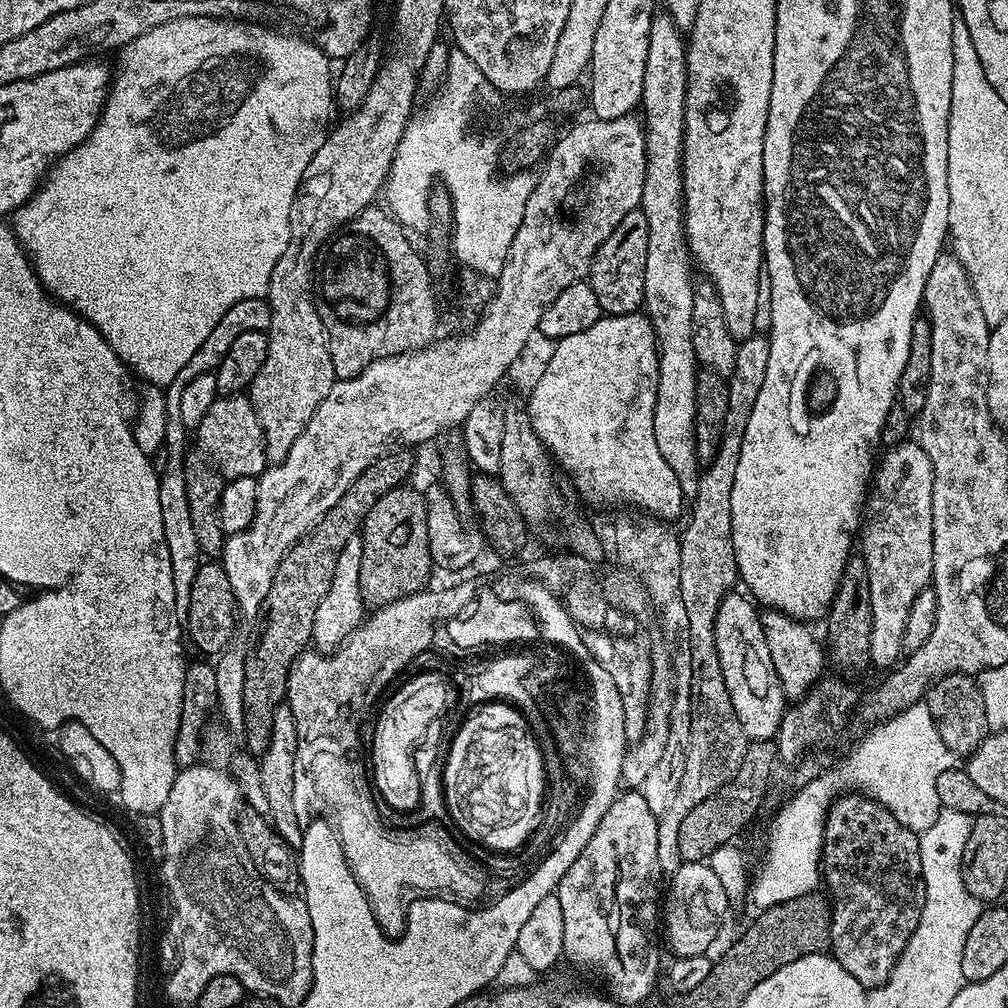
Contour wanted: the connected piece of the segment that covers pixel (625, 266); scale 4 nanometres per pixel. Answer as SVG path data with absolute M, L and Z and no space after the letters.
M640 208L630 210L618 226L614 226L614 234L602 242L592 260L592 268L586 277L592 285L594 298L598 298L601 313L613 316L631 316L641 311L644 302L644 283L646 282L646 214Z

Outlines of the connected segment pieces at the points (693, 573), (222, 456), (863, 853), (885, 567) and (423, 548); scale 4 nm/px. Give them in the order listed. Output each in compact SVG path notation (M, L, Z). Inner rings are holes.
M753 334L739 341L734 360L734 370L728 381L728 409L724 423L724 437L718 446L718 454L713 460L707 461L701 471L698 482L698 494L691 497L690 511L687 513L688 525L684 532L679 533L680 549L682 550L682 602L686 605L686 614L690 618L690 670L692 671L692 729L690 730L690 750L686 754L686 774L682 774L682 786L678 786L678 794L674 802L666 810L666 814L658 817L658 866L665 877L671 878L684 865L681 851L678 850L678 830L681 829L682 818L690 813L704 798L709 798L724 783L730 782L742 766L742 754L746 754L750 743L748 736L742 730L742 722L734 714L734 706L730 702L730 694L726 690L726 678L722 678L722 666L718 662L718 646L714 642L714 618L718 618L718 606L722 606L722 598L726 598L738 584L736 559L734 558L734 542L732 541L732 523L730 522L730 493L734 491L734 470L738 467L738 454L742 450L742 434L746 430L746 418L750 418L750 410L754 410L754 398L758 398L758 390L762 390L762 382L766 379L766 362L770 362L770 346L767 335Z
M217 395L210 410L206 410L206 418L202 418L202 422L194 429L194 436L200 443L199 451L206 454L207 459L215 464L221 475L228 480L247 476L258 478L264 469L269 467L264 431L247 395Z
M849 791L837 796L828 807L818 872L821 877L824 875L824 884L828 887L826 892L830 897L830 954L846 974L854 974L854 978L858 978L865 990L874 989L890 978L896 960L922 918L924 882L919 842L919 835L898 822L898 818L894 818L884 805L859 792Z
M910 443L889 447L881 460L879 457L858 533L858 552L864 557L870 582L872 625L868 659L883 670L891 669L901 659L902 630L906 630L910 606L920 591L932 584L934 470L920 443Z
M408 487L382 494L358 533L362 542L360 589L365 605L372 610L421 591L434 573L426 534L426 496L421 489Z

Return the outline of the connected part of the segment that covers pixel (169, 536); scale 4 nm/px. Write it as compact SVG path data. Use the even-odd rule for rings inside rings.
M265 297L242 298L242 302L234 302L226 314L222 314L222 322L210 330L210 338L194 350L194 358L178 370L178 378L167 385L165 404L168 407L168 421L166 422L166 432L164 443L166 451L168 450L168 461L159 473L160 485L158 486L158 503L162 506L162 534L166 534L166 550L170 550L170 571L174 573L174 590L176 591L176 608L180 613L186 614L190 610L190 590L194 586L194 578L198 574L202 563L202 553L198 546L198 538L194 535L194 521L190 518L190 498L186 494L186 478L184 477L184 461L186 451L184 452L184 435L186 429L182 422L182 414L178 414L178 405L182 402L182 390L198 374L215 372L217 366L226 358L226 350L234 341L246 334L250 330L265 331L272 321L272 311Z

